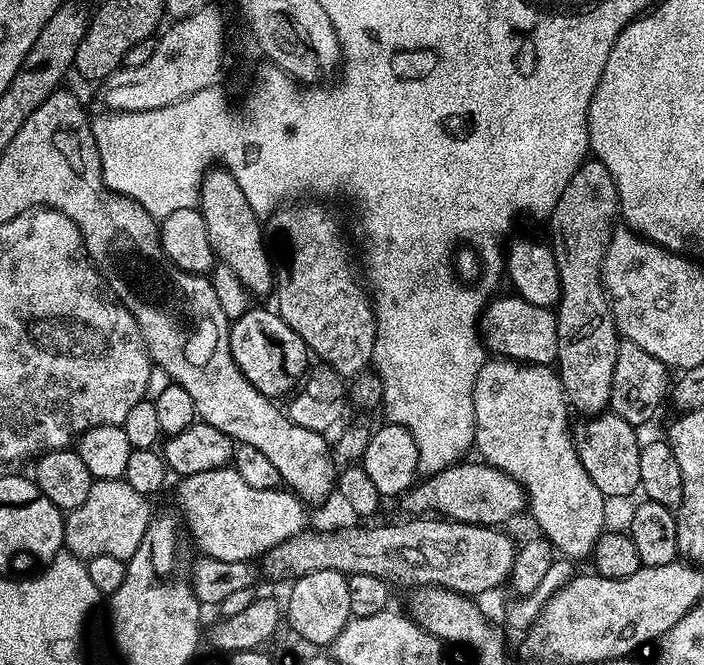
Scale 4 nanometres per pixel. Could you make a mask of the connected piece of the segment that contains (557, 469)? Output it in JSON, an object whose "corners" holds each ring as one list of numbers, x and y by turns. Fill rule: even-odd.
{"corners":[[492,358,484,363,482,370,476,379,474,386,474,418,476,419,476,439,474,441,475,451,480,451,483,463,491,464,493,468,502,470,510,478,514,478,524,488,526,497,526,508,536,519,536,524,541,528,543,539,552,544,553,549,561,557,567,558,573,562,579,562,593,555,596,549,598,538,606,530,604,524,604,505,606,505,605,496,599,492,594,486,594,482,590,480,590,475,583,469,582,462,579,460,579,454,574,443,573,433,568,432,568,412,570,413,570,405,566,399,565,390,560,382,560,378,551,367,543,364,521,364,515,360,505,360,503,358]]}

